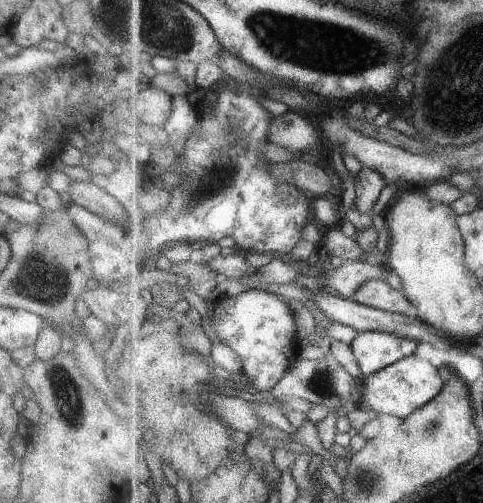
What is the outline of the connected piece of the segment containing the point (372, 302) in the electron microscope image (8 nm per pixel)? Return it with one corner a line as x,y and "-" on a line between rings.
371,280
364,283
357,293
353,294
352,300
396,314
407,313
411,307
414,307
403,290
395,289
383,280

